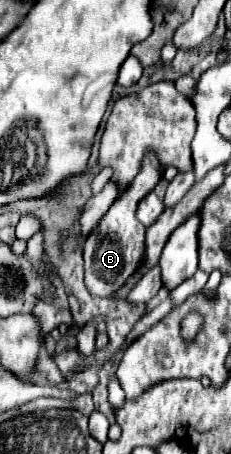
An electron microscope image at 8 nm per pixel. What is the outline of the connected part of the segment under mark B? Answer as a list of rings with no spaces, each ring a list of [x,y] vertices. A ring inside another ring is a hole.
[[[148,154],[140,174],[126,188],[126,192],[114,202],[114,206],[110,206],[110,210],[104,214],[96,230],[86,238],[84,242],[84,284],[90,294],[110,296],[114,290],[126,284],[126,278],[130,278],[130,274],[134,274],[134,270],[138,268],[138,262],[142,262],[142,242],[144,242],[146,228],[136,218],[136,204],[154,190],[158,180],[160,180],[160,164],[152,154]]]

